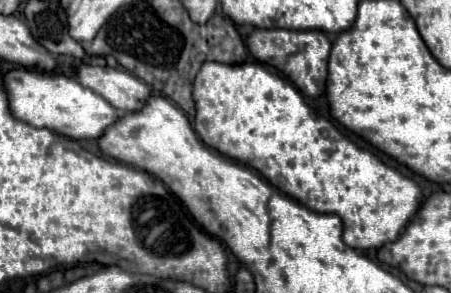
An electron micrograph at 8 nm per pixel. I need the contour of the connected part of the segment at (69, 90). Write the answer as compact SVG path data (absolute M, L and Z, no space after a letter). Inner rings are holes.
M13 68L3 76L11 114L35 128L51 128L71 140L99 138L103 130L117 120L117 110L101 96L63 74L51 74L29 68Z

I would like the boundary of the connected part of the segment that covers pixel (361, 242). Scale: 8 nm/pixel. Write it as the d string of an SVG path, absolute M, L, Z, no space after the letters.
M205 62L193 82L193 102L197 108L193 124L195 132L209 148L215 148L221 154L261 172L271 186L291 196L305 208L337 214L343 220L343 242L351 248L381 248L385 242L397 240L405 224L417 212L421 190L413 180L383 164L375 154L359 150L327 118L315 114L315 110L305 104L299 90L260 63L231 66Z

